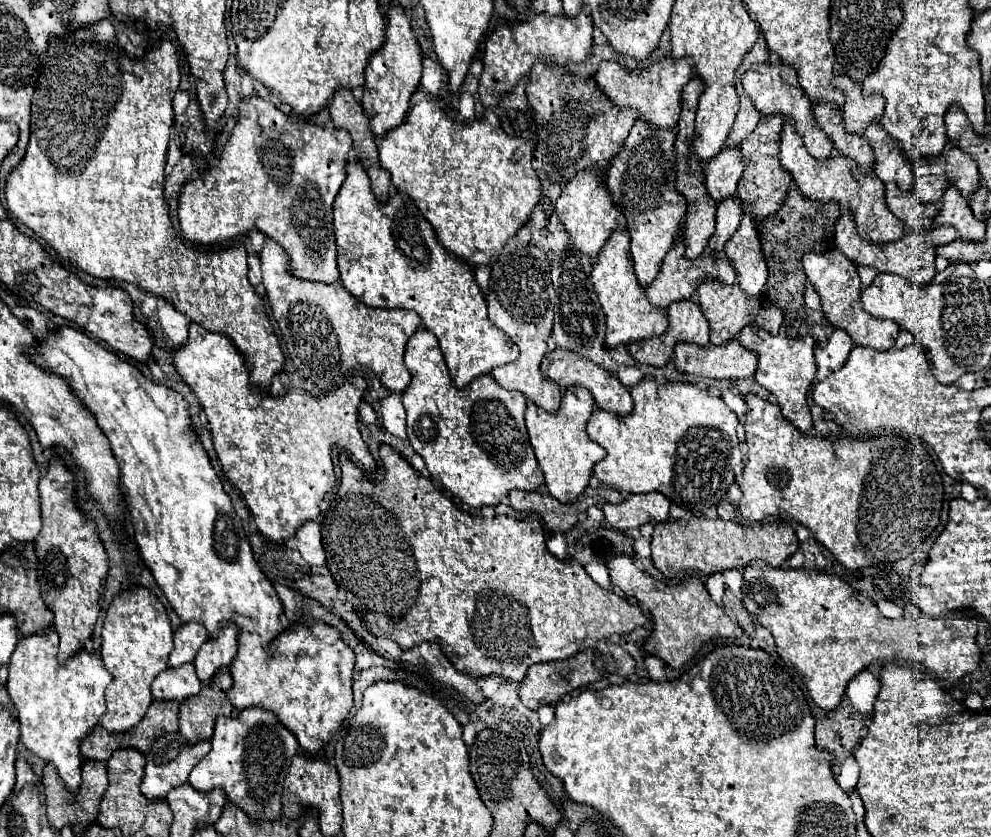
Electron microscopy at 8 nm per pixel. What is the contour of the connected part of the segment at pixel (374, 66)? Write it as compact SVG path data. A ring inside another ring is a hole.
M392 2L386 10L386 38L382 48L378 48L366 66L366 84L362 106L370 116L370 126L378 138L382 138L390 128L396 128L408 110L412 92L418 88L422 78L422 50L412 34L412 24L406 10Z

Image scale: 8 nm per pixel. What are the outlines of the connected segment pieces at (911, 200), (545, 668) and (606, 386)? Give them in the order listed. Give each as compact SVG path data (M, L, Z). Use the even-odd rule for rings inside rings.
M886 184L886 204L898 216L904 220L906 228L916 228L916 230L928 230L932 226L934 214L940 210L940 204L922 204L920 198L912 190L900 192L896 184Z
M588 648L578 652L576 656L570 656L568 660L556 660L552 664L534 664L528 668L524 682L520 682L520 700L530 710L538 710L542 704L556 704L564 694L572 694L588 684L594 684L602 678L610 678L616 674L616 664L610 654L604 654L596 648Z
M556 348L552 352L546 352L544 360L540 362L540 370L542 370L544 376L548 376L552 382L556 382L562 388L568 388L568 386L584 386L584 388L588 388L592 392L598 408L602 408L602 410L610 410L610 412L616 412L620 416L626 416L626 414L632 412L630 392L618 380L618 376L610 374L608 370L600 368L592 360L580 356L578 352L572 352L572 350L566 350L566 348Z

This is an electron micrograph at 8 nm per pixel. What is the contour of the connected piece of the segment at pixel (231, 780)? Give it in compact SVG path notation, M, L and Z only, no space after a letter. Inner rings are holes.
M246 708L240 710L236 718L218 716L212 750L192 768L188 782L200 792L224 788L228 800L248 812L252 820L274 820L282 812L284 778L298 748L296 736L292 736L292 732L288 732L288 728L284 728L266 708Z

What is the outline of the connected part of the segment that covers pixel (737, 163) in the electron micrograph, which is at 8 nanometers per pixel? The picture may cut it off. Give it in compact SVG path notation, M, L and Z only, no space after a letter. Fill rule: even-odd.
M724 146L722 152L708 160L704 168L706 188L716 202L734 196L736 184L744 172L744 158L740 146Z

